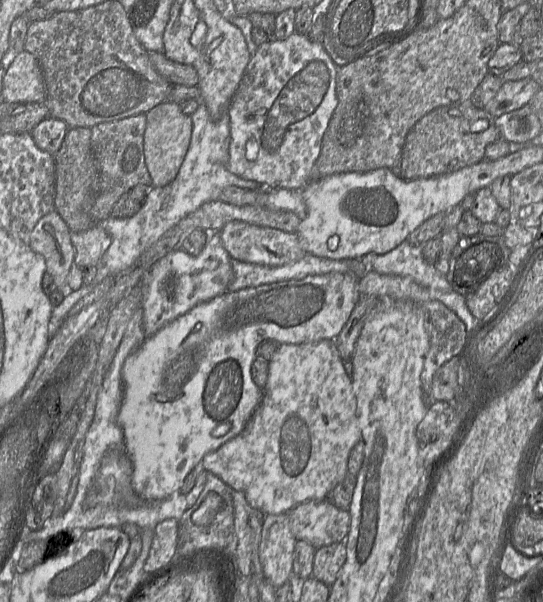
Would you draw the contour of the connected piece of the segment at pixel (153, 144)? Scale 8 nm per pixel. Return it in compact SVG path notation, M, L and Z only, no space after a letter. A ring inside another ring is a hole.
M163 102L146 113L144 132L145 163L152 179L151 187L163 187L177 176L189 148L192 118L185 115L179 104Z

